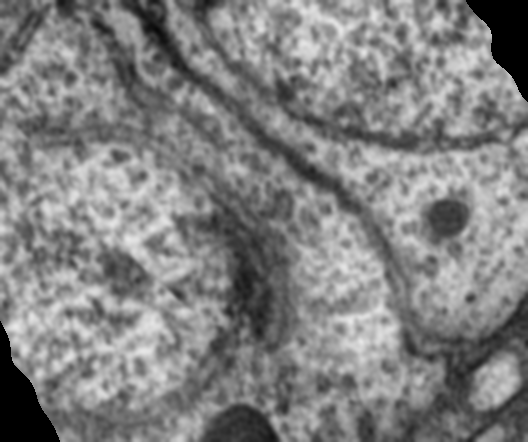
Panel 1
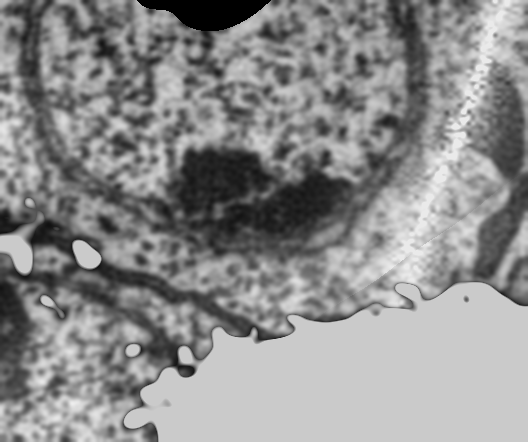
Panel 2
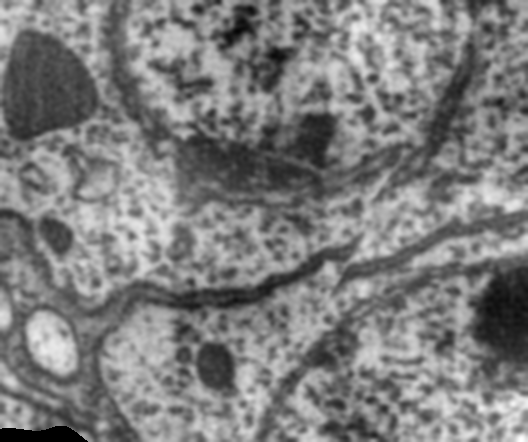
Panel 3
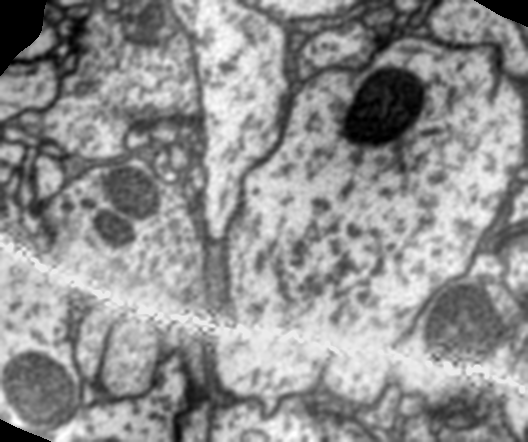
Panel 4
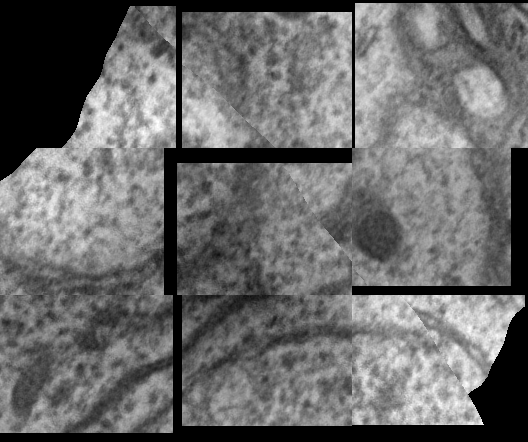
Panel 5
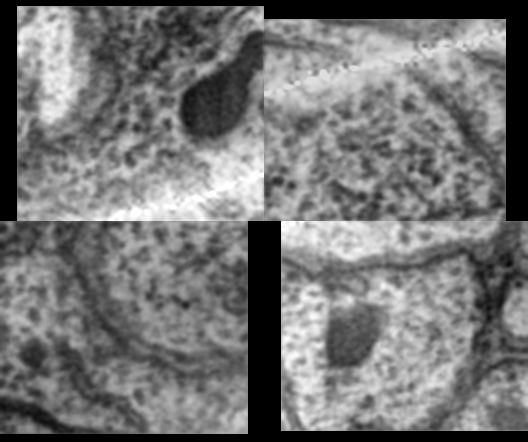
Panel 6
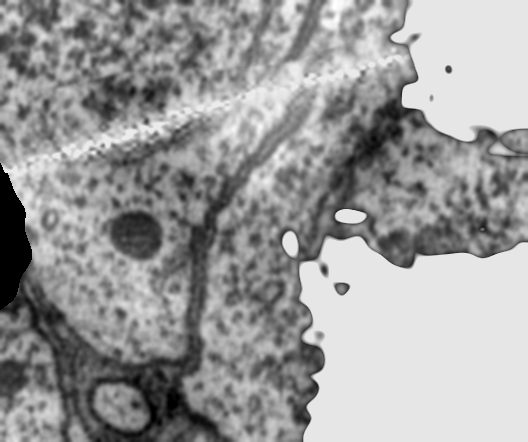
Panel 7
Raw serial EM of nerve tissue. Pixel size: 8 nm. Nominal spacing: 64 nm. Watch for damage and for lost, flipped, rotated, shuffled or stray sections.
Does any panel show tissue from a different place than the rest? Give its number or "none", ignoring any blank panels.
4

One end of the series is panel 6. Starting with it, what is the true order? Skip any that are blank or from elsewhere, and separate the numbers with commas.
6, 5, 7, 1, 3, 2

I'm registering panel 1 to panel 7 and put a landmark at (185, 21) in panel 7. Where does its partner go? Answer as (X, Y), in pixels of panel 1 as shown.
(286, 23)

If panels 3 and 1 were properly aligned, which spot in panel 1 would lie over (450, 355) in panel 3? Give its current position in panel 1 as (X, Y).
(298, 9)

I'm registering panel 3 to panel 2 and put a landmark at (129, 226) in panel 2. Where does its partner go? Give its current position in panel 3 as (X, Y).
(372, 222)

